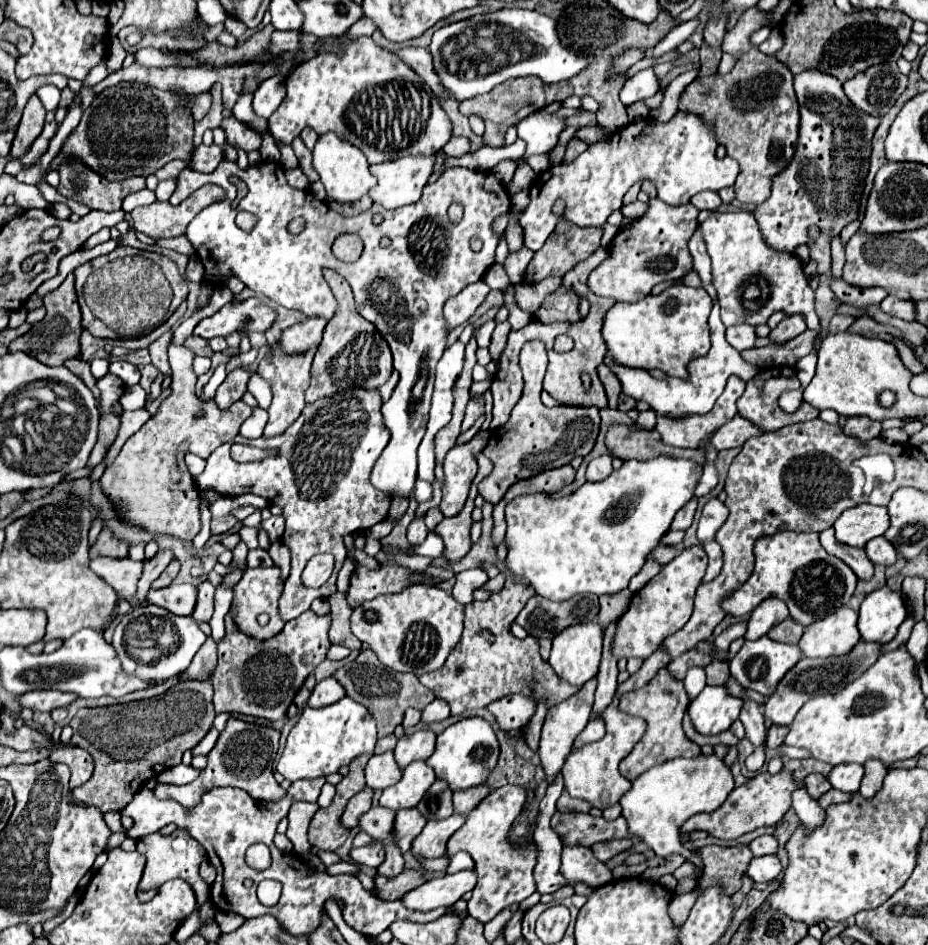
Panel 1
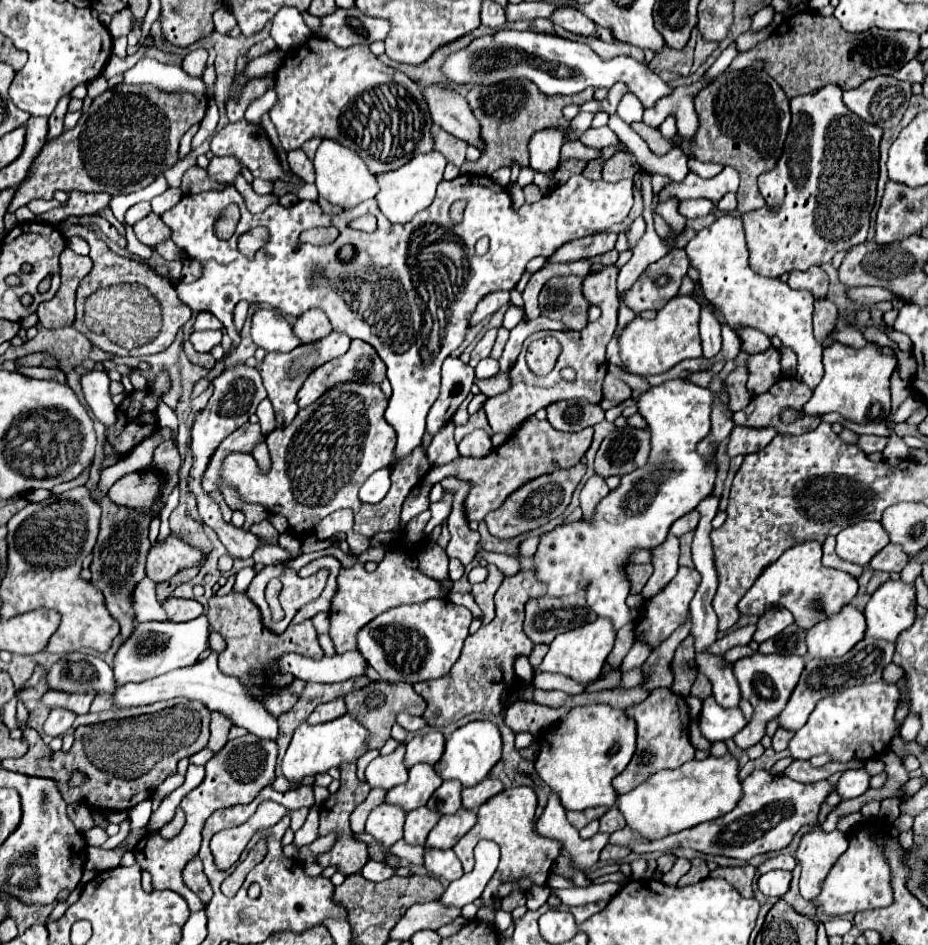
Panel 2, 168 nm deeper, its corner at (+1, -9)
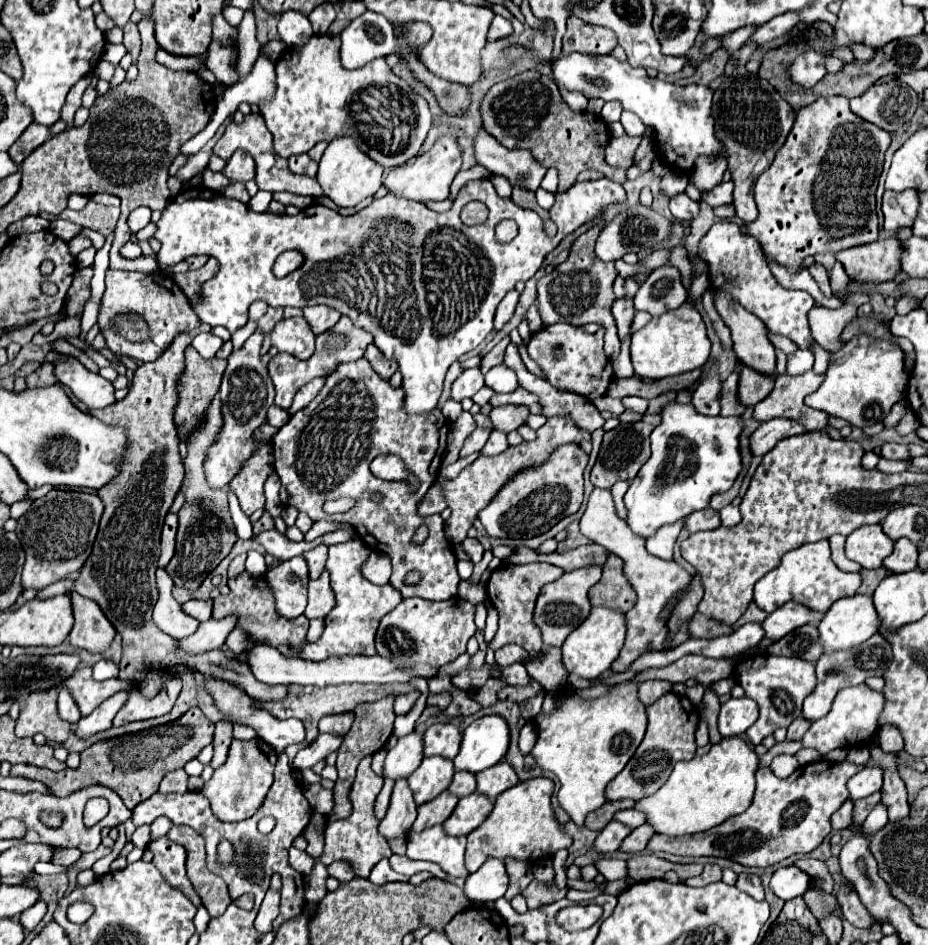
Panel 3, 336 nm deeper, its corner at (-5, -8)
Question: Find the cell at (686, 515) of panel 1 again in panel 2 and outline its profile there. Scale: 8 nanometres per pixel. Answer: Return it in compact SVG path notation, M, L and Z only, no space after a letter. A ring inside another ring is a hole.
M692 510L692 512L688 512L686 516L682 516L682 518L678 518L678 520L674 522L672 528L670 528L670 532L672 532L674 536L682 536L682 534L686 534L686 532L690 532L690 530L696 530L698 520L700 520L700 512L698 512L698 510Z

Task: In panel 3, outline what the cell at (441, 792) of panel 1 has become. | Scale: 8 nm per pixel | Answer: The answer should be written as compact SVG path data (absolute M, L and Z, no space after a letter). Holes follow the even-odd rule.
M460 771L460 773L454 773L454 779L448 787L448 791L456 797L466 797L470 793L474 793L476 789L476 779L472 773L466 773L466 771Z

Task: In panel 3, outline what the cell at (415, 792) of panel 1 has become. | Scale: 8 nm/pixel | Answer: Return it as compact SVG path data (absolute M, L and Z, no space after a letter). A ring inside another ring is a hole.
M426 757L420 767L408 777L408 787L414 793L414 803L422 805L430 799L438 797L448 789L454 777L454 765L450 759L442 757Z

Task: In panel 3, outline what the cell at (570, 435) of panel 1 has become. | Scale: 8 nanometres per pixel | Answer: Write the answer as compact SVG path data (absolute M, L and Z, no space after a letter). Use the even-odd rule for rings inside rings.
M550 417L546 419L546 423L536 431L536 439L534 441L522 441L516 447L508 447L506 451L502 451L500 455L494 457L478 457L474 463L470 463L456 479L440 479L434 483L442 489L444 499L448 503L448 507L452 509L450 519L446 521L446 537L450 543L458 545L466 539L468 529L474 525L478 513L494 499L494 495L508 483L512 481L520 471L530 469L530 467L538 467L542 463L546 463L550 459L550 455L566 443L576 443L580 445L582 441L590 441L590 433L576 427L576 423L572 423L572 419L568 417Z

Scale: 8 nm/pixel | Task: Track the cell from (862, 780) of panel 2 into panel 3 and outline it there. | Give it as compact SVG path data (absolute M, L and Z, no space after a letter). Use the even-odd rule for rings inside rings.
M864 767L848 781L848 791L854 801L868 797L880 789L882 789L882 769L878 767Z

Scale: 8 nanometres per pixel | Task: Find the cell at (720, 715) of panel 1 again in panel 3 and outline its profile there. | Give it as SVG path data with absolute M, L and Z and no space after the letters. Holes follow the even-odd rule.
M730 699L720 707L718 715L718 731L722 737L734 737L746 733L758 719L758 707L752 699Z

